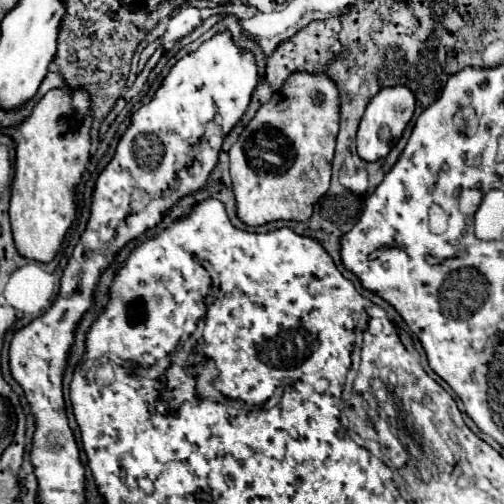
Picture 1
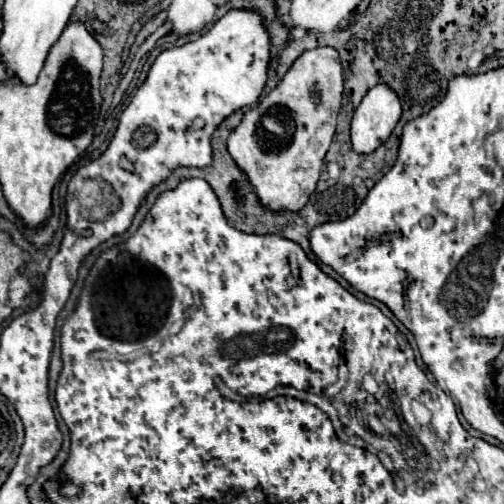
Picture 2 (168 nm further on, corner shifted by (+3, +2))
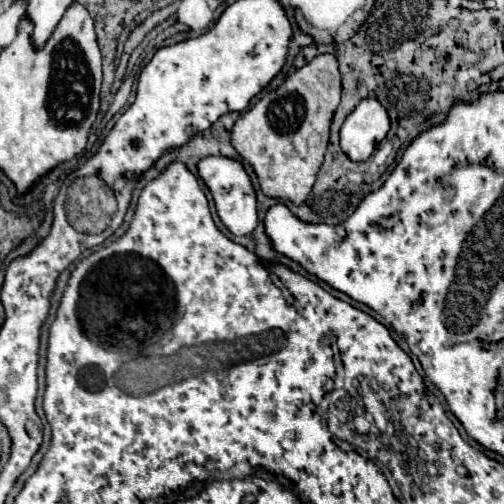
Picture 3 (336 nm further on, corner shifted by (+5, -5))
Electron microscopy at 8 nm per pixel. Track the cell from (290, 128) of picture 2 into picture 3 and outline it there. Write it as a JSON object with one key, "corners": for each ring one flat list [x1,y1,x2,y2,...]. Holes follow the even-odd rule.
{"corners":[[320,54,240,114,232,128,232,144,254,168,266,196,294,204,302,204,308,198,324,160,330,122,340,102,340,92,342,84,336,58,332,54]]}

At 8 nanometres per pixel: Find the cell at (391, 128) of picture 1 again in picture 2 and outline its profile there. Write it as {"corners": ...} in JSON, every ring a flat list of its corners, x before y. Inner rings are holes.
{"corners":[[386,83,374,85,352,119,352,147,356,153,372,153,388,141,398,119,402,115,402,103,394,89]]}

